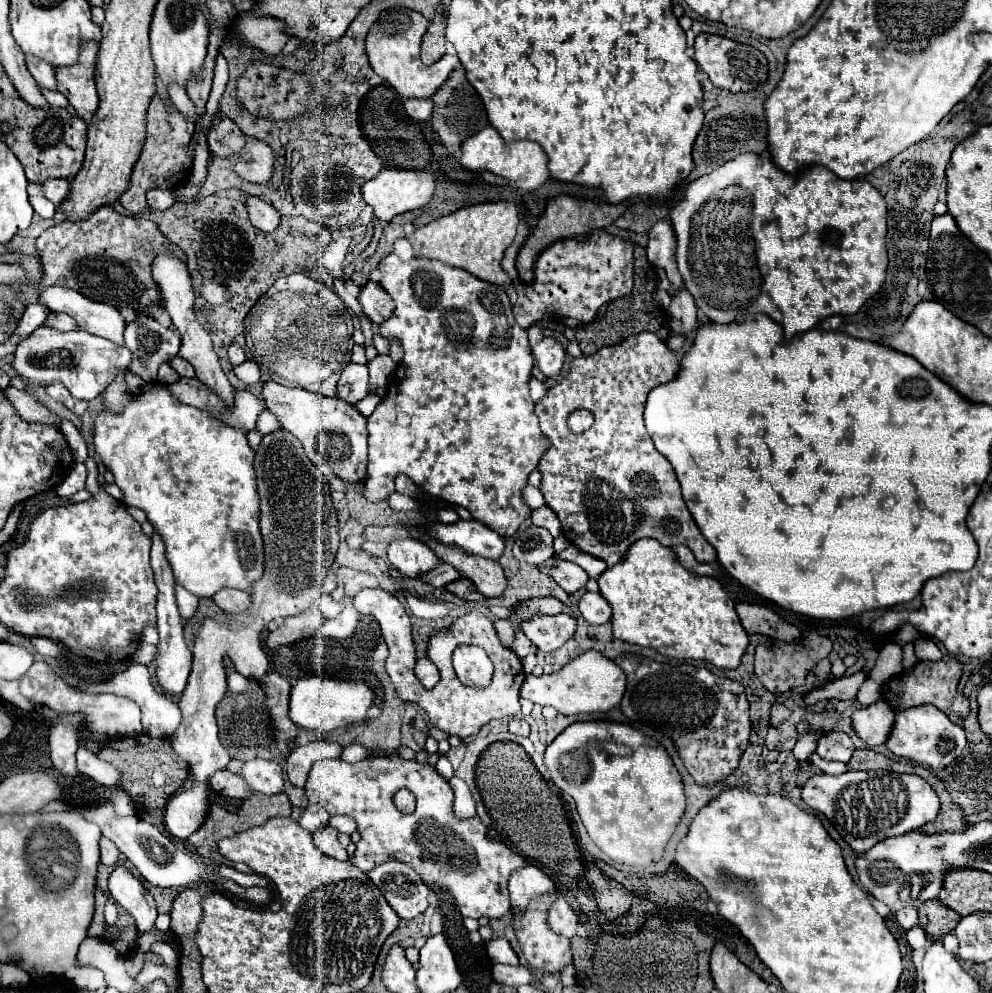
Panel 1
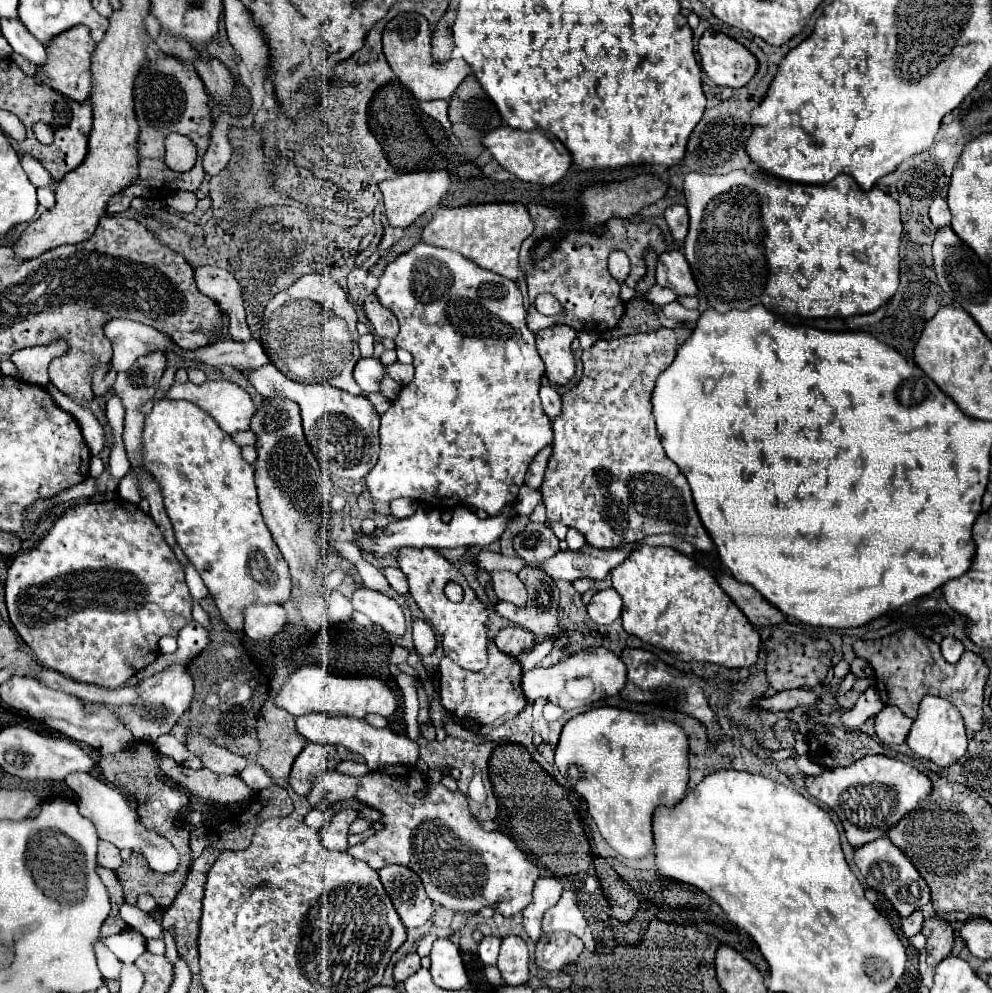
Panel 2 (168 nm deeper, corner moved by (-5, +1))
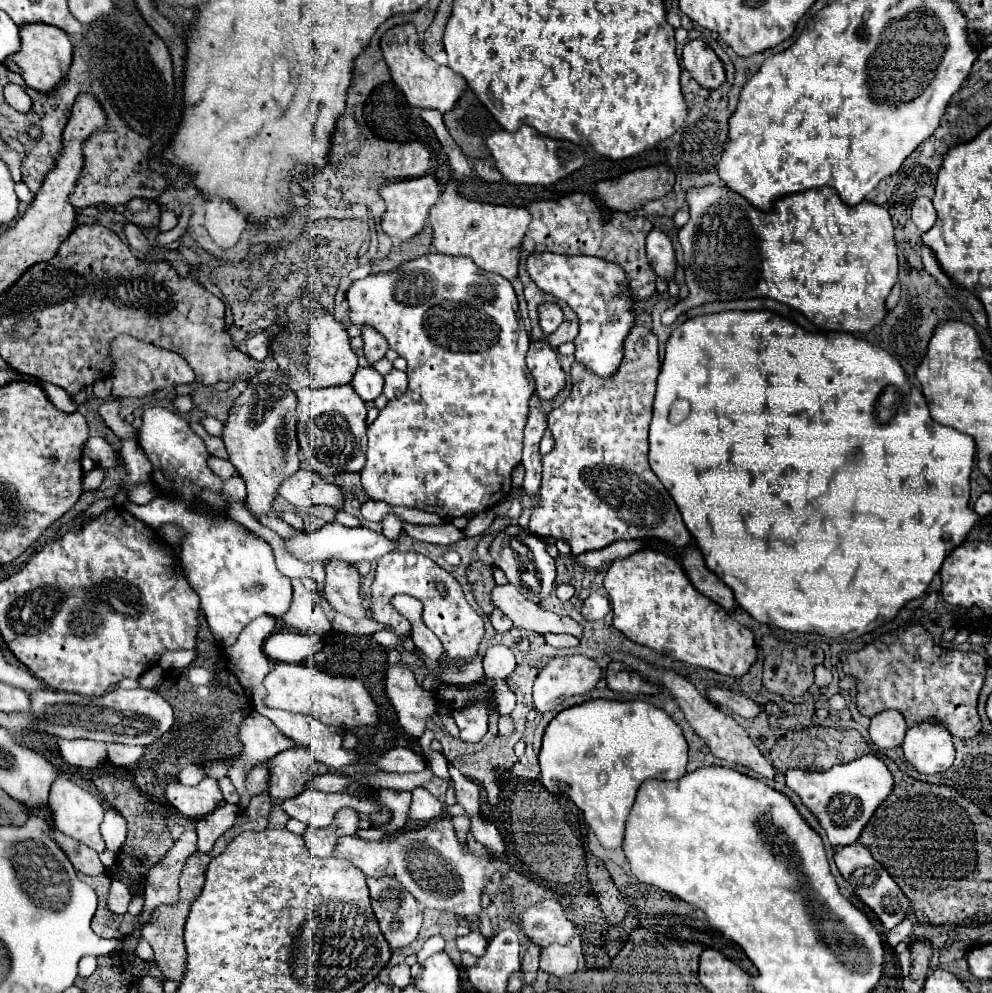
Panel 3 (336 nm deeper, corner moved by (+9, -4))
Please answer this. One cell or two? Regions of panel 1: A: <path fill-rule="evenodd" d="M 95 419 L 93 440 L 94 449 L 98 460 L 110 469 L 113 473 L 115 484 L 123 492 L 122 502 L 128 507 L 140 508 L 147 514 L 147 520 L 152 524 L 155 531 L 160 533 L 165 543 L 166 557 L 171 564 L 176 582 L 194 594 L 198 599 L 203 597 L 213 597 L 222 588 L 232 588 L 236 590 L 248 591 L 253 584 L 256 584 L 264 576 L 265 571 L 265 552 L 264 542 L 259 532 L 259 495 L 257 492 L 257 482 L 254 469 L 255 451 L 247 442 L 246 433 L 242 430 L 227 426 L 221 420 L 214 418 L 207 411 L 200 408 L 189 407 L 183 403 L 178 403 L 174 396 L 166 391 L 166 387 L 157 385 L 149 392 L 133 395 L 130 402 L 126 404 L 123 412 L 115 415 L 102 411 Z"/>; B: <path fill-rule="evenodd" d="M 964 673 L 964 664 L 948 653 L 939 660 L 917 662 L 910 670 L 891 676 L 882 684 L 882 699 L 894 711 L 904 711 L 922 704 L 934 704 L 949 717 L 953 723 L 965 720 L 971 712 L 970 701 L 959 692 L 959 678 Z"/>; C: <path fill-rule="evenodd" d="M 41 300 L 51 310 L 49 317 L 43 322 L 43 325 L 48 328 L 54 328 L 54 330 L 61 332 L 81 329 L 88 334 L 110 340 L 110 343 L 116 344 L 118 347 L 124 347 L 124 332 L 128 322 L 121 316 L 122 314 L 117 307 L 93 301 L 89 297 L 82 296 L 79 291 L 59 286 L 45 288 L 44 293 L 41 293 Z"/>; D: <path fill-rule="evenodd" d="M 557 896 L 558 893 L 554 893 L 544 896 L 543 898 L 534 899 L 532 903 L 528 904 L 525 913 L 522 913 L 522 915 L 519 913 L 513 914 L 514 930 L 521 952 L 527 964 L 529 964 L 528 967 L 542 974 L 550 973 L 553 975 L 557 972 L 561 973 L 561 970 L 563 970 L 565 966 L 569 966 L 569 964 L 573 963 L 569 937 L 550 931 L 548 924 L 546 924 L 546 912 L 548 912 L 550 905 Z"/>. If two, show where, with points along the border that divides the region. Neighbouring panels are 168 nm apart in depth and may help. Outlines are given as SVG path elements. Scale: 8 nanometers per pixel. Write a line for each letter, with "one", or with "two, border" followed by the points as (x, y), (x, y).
A: one
B: one
C: two, border (51, 312), (67, 314), (76, 323), (78, 328)
D: one

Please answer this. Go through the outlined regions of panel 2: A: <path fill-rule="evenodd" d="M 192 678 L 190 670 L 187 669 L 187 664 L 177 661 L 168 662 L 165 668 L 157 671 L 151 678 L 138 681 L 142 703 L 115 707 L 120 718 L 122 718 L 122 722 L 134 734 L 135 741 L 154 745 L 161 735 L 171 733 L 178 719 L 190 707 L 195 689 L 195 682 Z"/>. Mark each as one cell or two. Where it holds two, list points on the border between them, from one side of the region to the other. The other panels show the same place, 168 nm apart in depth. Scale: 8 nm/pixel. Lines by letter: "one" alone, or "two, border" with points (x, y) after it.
A: one

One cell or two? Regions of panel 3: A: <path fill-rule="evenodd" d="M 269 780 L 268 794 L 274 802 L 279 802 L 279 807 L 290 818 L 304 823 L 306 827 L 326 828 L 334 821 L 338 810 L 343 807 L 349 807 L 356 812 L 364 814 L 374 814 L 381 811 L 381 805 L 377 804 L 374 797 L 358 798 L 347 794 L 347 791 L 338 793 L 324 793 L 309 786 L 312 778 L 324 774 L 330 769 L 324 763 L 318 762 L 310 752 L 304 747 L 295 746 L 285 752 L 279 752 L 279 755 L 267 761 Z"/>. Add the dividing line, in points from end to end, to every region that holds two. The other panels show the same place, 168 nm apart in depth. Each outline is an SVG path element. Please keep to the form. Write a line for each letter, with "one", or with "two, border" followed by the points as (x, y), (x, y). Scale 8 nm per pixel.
A: two, border (308, 784), (298, 794), (282, 799), (279, 802)

